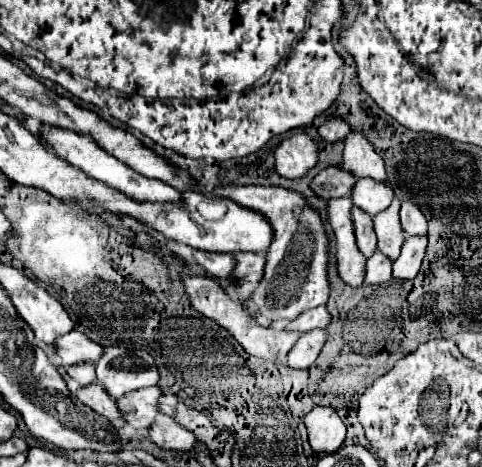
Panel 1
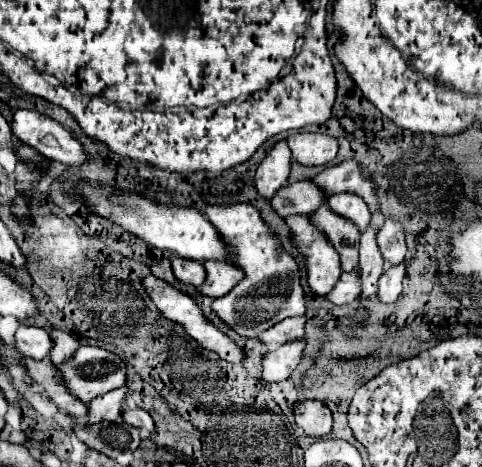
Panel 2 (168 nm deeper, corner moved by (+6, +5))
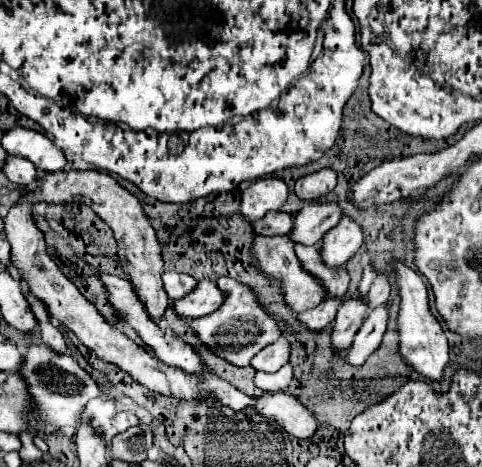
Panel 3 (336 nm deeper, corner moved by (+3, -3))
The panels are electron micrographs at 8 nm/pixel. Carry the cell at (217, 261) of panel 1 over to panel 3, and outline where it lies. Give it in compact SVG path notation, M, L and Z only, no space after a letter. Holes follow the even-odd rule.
M163 272L161 278L163 278L165 292L167 292L169 300L181 300L189 292L193 292L197 286L197 282L191 276L179 274L179 272Z

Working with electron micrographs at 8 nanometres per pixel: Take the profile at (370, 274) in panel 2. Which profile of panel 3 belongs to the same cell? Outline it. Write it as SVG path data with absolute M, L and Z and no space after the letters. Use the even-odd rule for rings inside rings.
M355 294L351 298L347 298L339 312L337 312L337 318L335 318L335 326L333 326L333 346L337 350L345 350L353 338L355 338L355 332L359 332L359 328L363 326L365 318L367 318L367 302Z

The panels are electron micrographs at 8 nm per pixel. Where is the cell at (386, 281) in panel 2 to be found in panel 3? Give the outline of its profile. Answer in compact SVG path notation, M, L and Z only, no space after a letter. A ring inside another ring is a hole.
M377 306L369 312L365 324L361 326L361 330L357 332L351 350L347 354L347 362L353 366L363 364L371 352L377 350L377 346L381 344L381 338L385 334L387 328L387 320L389 320L389 306Z

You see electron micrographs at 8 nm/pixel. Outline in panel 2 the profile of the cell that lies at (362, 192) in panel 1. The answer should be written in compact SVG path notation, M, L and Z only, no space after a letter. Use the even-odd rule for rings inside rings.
M332 194L328 198L328 206L334 214L350 220L352 224L356 224L356 228L360 232L364 232L368 228L368 222L370 222L370 210L366 206L366 202L354 194Z

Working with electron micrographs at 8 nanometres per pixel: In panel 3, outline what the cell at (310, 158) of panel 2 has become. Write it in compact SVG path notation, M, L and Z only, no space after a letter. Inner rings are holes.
M321 168L313 174L297 178L295 192L303 200L313 200L329 194L335 188L335 184L337 184L337 172L333 168Z

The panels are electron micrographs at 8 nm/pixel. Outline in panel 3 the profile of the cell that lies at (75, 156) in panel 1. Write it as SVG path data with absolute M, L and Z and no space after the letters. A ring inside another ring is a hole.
M13 126L1 138L3 148L9 154L23 156L35 164L37 170L55 172L65 166L65 154L57 148L43 132L29 130L23 126Z

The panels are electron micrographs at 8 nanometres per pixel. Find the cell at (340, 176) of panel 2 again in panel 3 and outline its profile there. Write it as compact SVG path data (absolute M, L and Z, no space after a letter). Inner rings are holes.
M309 200L295 216L295 226L289 236L293 236L295 242L303 244L317 244L325 236L329 228L333 228L343 216L343 210L339 202L327 202L327 200Z

